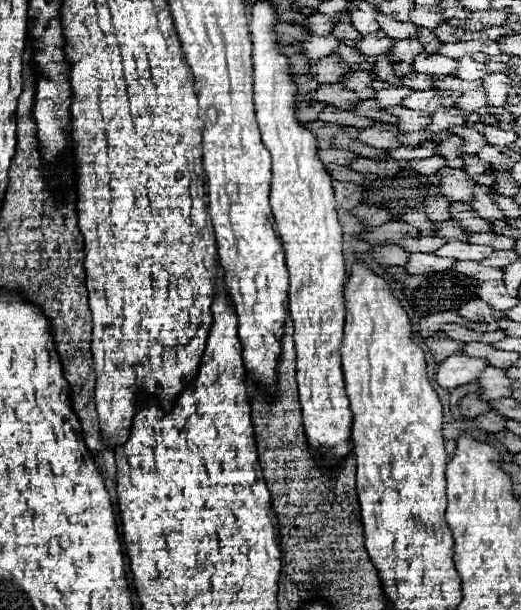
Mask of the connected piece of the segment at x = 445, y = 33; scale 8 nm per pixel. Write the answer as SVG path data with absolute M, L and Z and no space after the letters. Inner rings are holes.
M444 22L444 24L438 24L438 26L432 30L432 34L434 34L442 44L446 44L446 42L458 42L458 40L464 36L464 30L462 30L462 28L456 28L456 26L448 26L448 24Z

